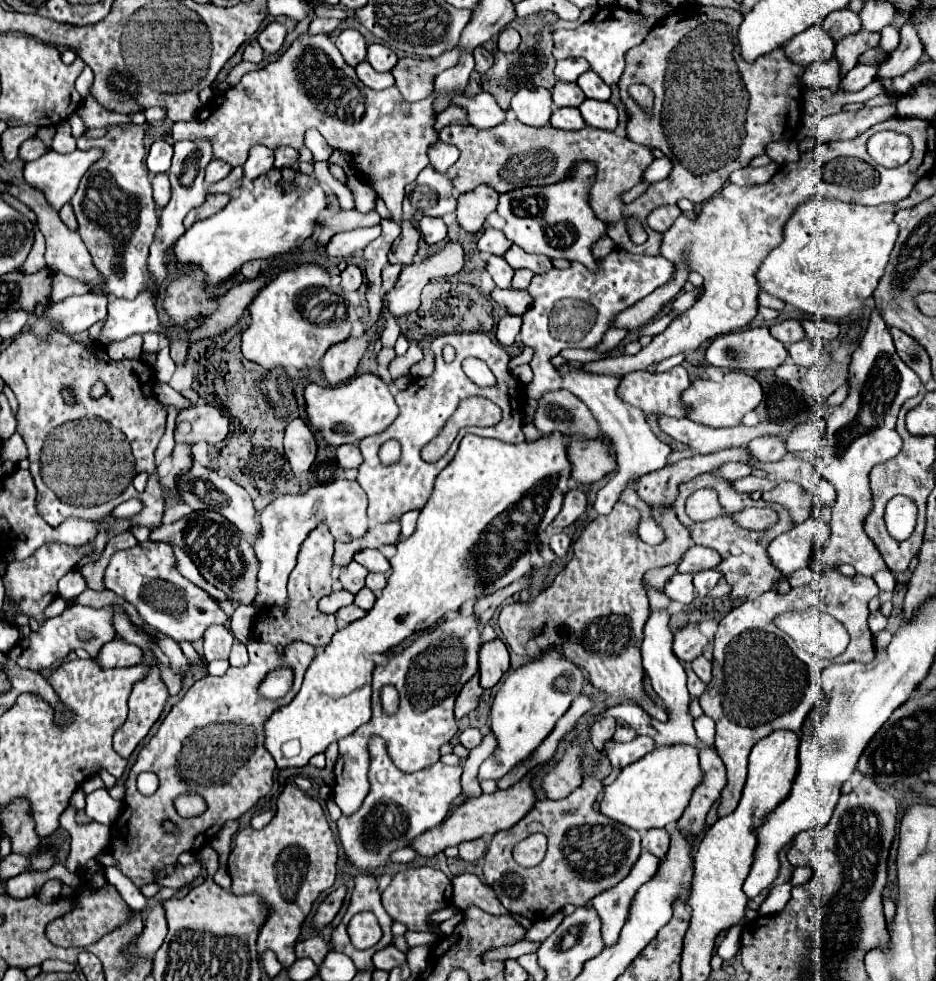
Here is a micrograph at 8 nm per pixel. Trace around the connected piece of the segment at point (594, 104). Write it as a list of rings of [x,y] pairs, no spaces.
[[[586,99],[578,109],[580,109],[586,125],[590,125],[590,127],[614,131],[618,125],[618,111],[610,101],[600,103],[594,99]]]

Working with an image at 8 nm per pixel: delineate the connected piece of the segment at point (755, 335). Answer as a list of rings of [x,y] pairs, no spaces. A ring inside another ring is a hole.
[[[756,327],[756,329],[742,329],[736,333],[726,333],[716,337],[710,347],[706,349],[706,361],[714,367],[730,369],[730,371],[762,371],[762,369],[774,369],[782,365],[788,359],[786,347],[776,341],[768,327]]]

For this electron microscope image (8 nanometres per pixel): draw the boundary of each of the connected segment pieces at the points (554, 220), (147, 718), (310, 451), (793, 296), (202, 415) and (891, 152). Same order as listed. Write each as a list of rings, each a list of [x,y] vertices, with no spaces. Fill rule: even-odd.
[[[578,163],[572,175],[564,183],[548,187],[524,187],[520,191],[508,191],[500,195],[498,213],[506,219],[504,235],[524,251],[542,253],[550,259],[570,259],[584,263],[590,271],[596,271],[596,259],[592,257],[592,243],[606,235],[606,223],[592,217],[588,209],[588,187],[592,187],[592,175],[596,167],[592,163]]]
[[[152,667],[150,675],[136,683],[136,689],[132,689],[130,701],[128,701],[128,719],[126,723],[116,729],[114,733],[114,751],[128,759],[136,745],[148,735],[150,727],[158,721],[164,703],[168,699],[168,691],[164,689],[162,679],[158,677],[158,669]]]
[[[294,419],[292,423],[288,423],[284,437],[284,453],[296,475],[306,473],[310,469],[310,465],[316,459],[316,451],[316,437],[312,429],[304,423],[304,419]]]
[[[810,197],[800,203],[782,231],[782,243],[762,261],[758,283],[762,291],[796,305],[806,313],[840,319],[860,309],[884,275],[898,237],[894,203],[878,207]]]
[[[194,405],[176,417],[176,443],[222,443],[228,435],[230,419],[214,405]]]
[[[880,131],[868,139],[868,153],[882,167],[900,167],[912,155],[912,141],[894,131]]]

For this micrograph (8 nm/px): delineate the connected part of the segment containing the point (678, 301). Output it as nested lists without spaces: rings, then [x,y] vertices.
[[[697,287],[695,292],[685,292],[682,295],[678,295],[672,302],[672,310],[676,311],[678,315],[681,315],[688,310],[698,300],[698,297],[704,292],[703,287]]]

